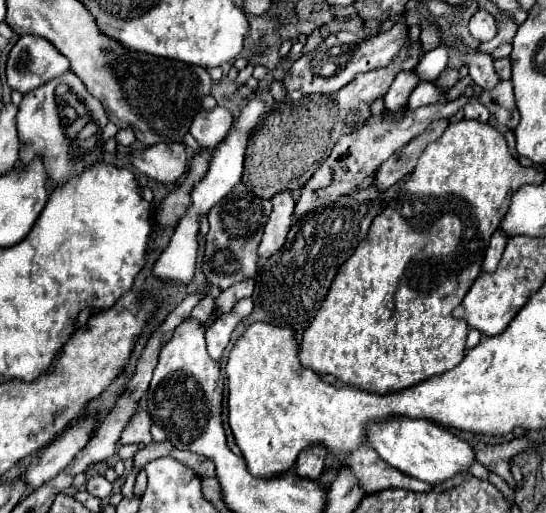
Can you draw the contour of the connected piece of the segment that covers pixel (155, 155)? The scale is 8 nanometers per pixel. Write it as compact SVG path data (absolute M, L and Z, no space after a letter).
M159 143L131 155L133 165L147 177L173 187L187 169L187 155L181 143Z

